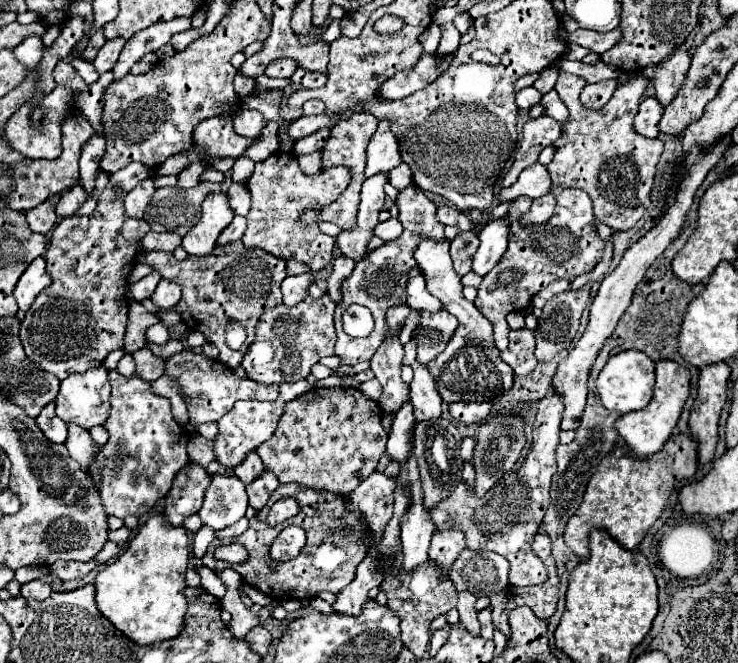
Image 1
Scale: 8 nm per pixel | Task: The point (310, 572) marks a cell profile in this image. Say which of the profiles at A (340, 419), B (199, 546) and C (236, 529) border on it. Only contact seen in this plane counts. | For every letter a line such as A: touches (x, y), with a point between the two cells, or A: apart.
A: touches (313, 488)
B: touches (208, 547)
C: touches (235, 536)

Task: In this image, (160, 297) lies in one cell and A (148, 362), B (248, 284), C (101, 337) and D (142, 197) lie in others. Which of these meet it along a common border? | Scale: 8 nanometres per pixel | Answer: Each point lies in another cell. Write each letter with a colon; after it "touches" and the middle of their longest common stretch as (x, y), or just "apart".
A: apart
B: touches (178, 286)
C: apart
D: apart

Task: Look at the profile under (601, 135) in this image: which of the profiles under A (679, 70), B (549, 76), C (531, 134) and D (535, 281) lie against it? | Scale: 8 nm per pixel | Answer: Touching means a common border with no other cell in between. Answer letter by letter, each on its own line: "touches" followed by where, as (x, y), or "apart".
A: touches (646, 75)
B: touches (556, 79)
C: touches (559, 136)
D: touches (582, 190)

